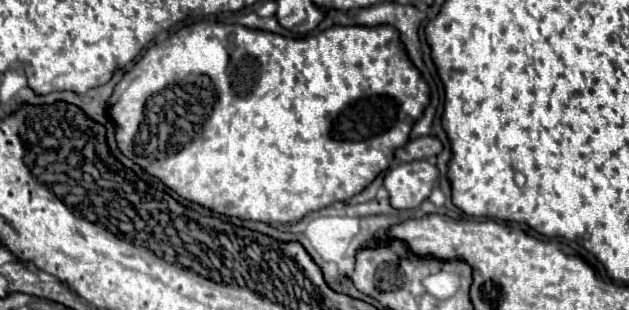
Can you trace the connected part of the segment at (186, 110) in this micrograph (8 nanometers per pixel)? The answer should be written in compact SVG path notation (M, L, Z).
M199 20L189 26L179 28L165 42L153 44L145 56L127 72L121 82L113 90L109 114L117 124L117 144L125 156L129 156L135 164L143 166L149 174L161 178L169 188L173 188L179 196L189 202L207 206L225 216L237 216L241 220L257 220L257 222L283 222L291 224L301 220L305 214L325 208L337 200L349 200L351 196L365 190L381 172L391 166L395 158L395 150L405 146L409 140L409 132L415 122L421 118L423 110L429 104L429 86L421 76L421 92L419 92L419 70L407 56L407 50L401 42L399 30L389 24L383 26L331 26L317 36L303 38L287 38L281 34L253 30L241 24L217 24Z

